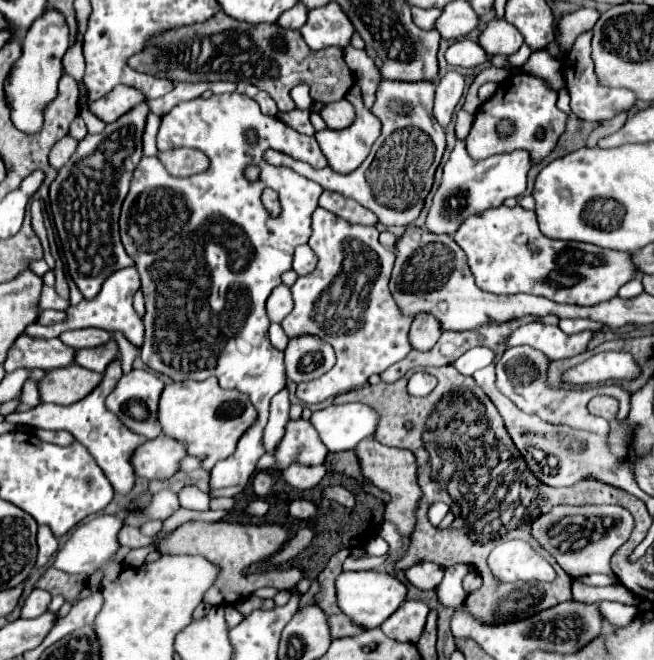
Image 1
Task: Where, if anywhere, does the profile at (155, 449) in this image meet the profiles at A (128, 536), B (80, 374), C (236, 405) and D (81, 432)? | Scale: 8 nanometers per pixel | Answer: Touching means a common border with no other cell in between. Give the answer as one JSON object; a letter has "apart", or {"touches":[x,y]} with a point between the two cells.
{"A":"apart","B":"apart","C":{"touches":[179,441]},"D":{"touches":[132,457]}}

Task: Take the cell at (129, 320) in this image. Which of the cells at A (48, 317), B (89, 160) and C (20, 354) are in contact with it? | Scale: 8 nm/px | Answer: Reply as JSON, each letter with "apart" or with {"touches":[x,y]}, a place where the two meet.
{"A":{"touches":[54,323]},"B":{"touches":[106,279]},"C":{"touches":[39,337]}}

